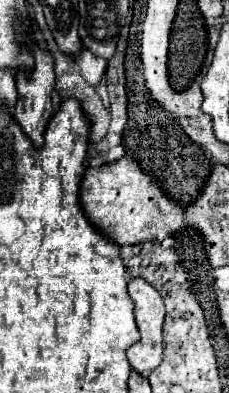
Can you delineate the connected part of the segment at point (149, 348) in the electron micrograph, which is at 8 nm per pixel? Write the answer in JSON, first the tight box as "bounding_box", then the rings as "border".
{"bounding_box":[127,277,165,373],"border":[[[141,277],[129,281],[129,295],[135,303],[135,321],[141,341],[127,351],[127,359],[137,373],[149,373],[161,363],[163,357],[161,327],[165,305],[161,295]]]}

